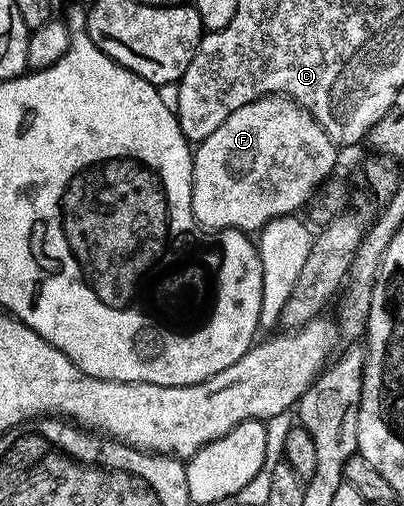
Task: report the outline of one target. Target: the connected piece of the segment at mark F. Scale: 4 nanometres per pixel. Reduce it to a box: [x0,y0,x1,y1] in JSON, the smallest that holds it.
[191,96,340,232]

